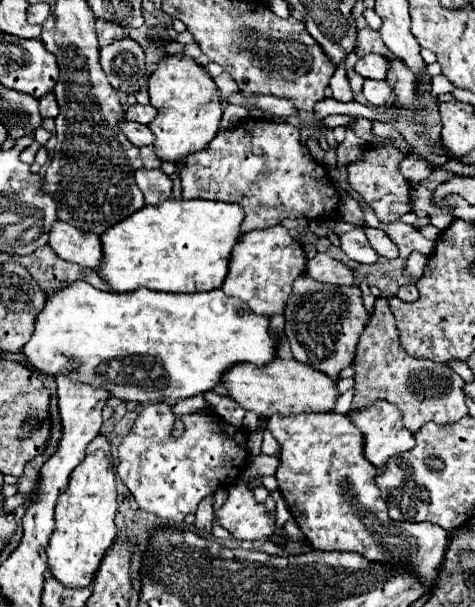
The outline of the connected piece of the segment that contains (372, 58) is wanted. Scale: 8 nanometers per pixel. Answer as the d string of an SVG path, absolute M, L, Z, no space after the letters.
M368 54L364 58L360 58L354 64L354 72L360 74L362 78L374 78L374 80L384 80L386 74L386 64L388 60L380 54Z

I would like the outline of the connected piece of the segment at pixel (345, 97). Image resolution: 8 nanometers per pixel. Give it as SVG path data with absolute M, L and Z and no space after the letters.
M344 61L336 67L336 72L334 72L332 80L330 80L330 88L332 88L336 100L348 102L348 100L354 98L354 92L352 92L352 88L350 88L350 84L348 84L348 76L346 76Z

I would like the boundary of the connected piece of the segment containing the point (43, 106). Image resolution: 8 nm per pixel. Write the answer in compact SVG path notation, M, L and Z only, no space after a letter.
M52 94L40 98L40 114L42 114L42 118L56 118L58 116L56 98L52 98Z

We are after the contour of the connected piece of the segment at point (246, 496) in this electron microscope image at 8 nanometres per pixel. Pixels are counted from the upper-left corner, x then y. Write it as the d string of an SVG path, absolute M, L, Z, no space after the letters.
M242 480L228 488L228 500L216 512L216 520L238 540L270 538L276 526L274 514L256 502L252 490Z

